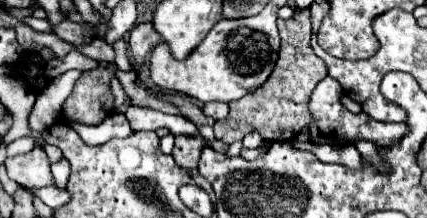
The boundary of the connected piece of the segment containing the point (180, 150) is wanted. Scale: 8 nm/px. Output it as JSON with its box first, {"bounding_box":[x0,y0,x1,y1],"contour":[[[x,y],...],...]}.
{"bounding_box":[172,136,208,170],"contour":[[[176,136],[172,158],[180,168],[192,170],[198,166],[200,160],[200,150],[208,144],[204,138],[190,138],[190,136]]]}

